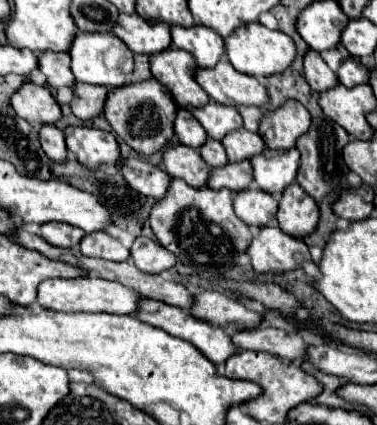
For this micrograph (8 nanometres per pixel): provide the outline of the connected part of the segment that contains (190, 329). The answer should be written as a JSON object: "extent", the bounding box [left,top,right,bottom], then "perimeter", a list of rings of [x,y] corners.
{"extent":[134,298,236,366],"perimeter":[[[142,298],[142,304],[138,304],[138,312],[136,312],[134,316],[136,316],[138,320],[142,320],[142,322],[148,322],[148,324],[152,324],[152,326],[156,326],[156,328],[166,330],[170,336],[176,336],[176,338],[182,338],[182,340],[194,344],[194,346],[196,346],[210,362],[214,362],[216,366],[218,366],[218,364],[224,364],[226,358],[236,352],[236,346],[230,342],[230,336],[228,336],[224,330],[220,330],[220,328],[216,328],[216,326],[210,326],[210,324],[204,322],[204,320],[194,318],[188,310],[182,310],[182,308],[178,308],[178,306],[162,304],[160,300]]]}

